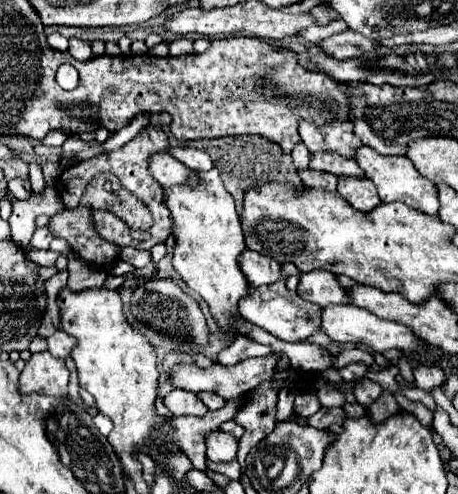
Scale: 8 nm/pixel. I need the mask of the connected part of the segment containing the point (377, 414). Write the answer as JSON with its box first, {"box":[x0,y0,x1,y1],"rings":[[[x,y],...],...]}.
{"box":[368,391,400,423],"rings":[[[382,391],[382,395],[368,407],[368,415],[374,423],[382,423],[398,411],[400,411],[400,407],[398,407],[398,403],[390,391]]]}

